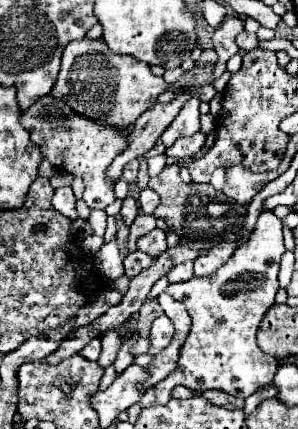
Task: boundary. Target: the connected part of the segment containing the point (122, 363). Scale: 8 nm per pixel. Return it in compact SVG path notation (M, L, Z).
M134 333L126 343L122 343L122 347L120 347L120 351L118 351L118 357L116 357L116 365L114 365L114 369L116 369L116 373L120 375L130 363L132 363L132 355L130 355L130 345L134 343L134 339L138 337L138 333Z

